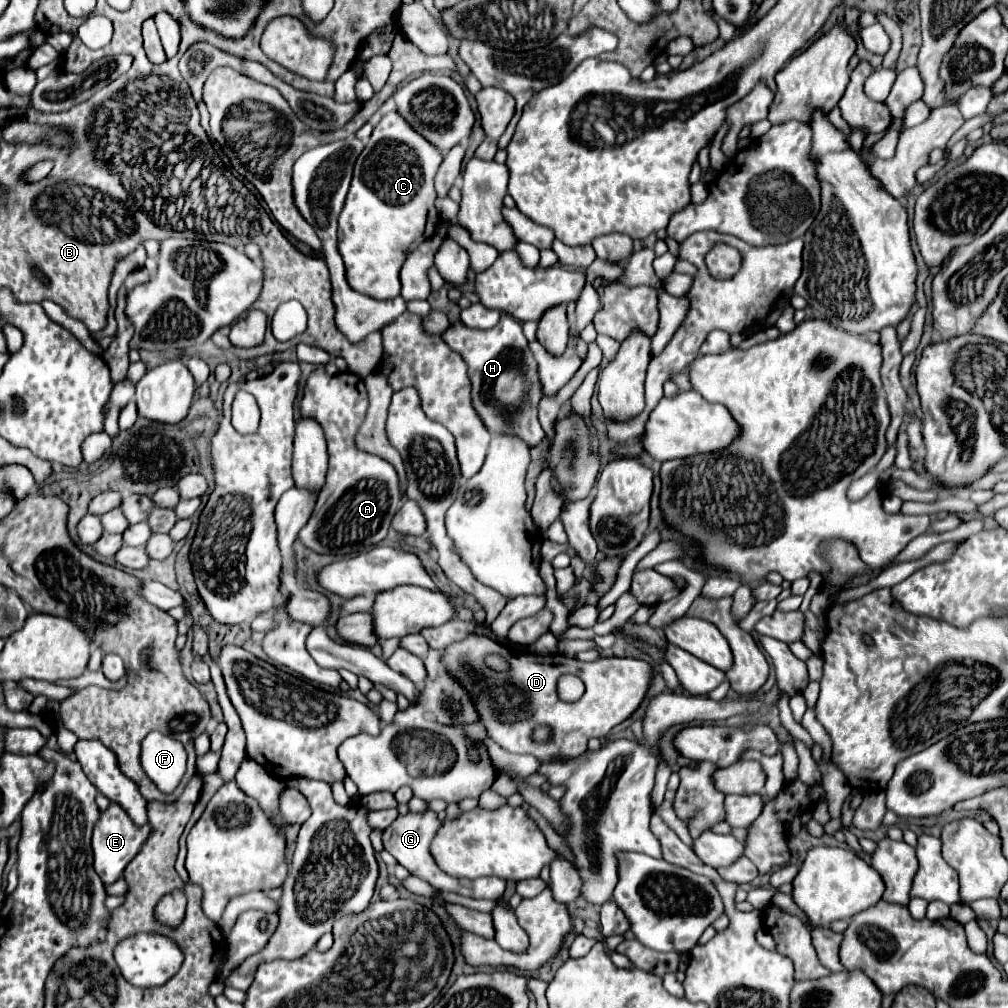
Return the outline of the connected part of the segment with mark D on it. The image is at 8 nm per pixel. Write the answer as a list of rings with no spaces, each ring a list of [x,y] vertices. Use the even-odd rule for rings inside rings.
[[[469,636],[463,642],[445,648],[443,664],[449,672],[457,672],[459,682],[475,698],[489,738],[507,752],[533,754],[541,764],[551,762],[551,758],[579,758],[585,754],[589,738],[605,738],[613,726],[625,722],[643,702],[655,672],[653,664],[635,658],[601,656],[593,662],[581,662],[563,654],[545,658],[535,654],[517,654],[513,648],[481,636]],[[489,652],[503,654],[511,664],[511,670],[501,674],[487,668],[483,656]],[[561,674],[575,674],[583,680],[585,694],[577,702],[559,700],[557,680]],[[539,724],[553,728],[553,738],[551,742],[541,744],[541,752],[537,752],[537,744],[531,740],[531,732]]]

